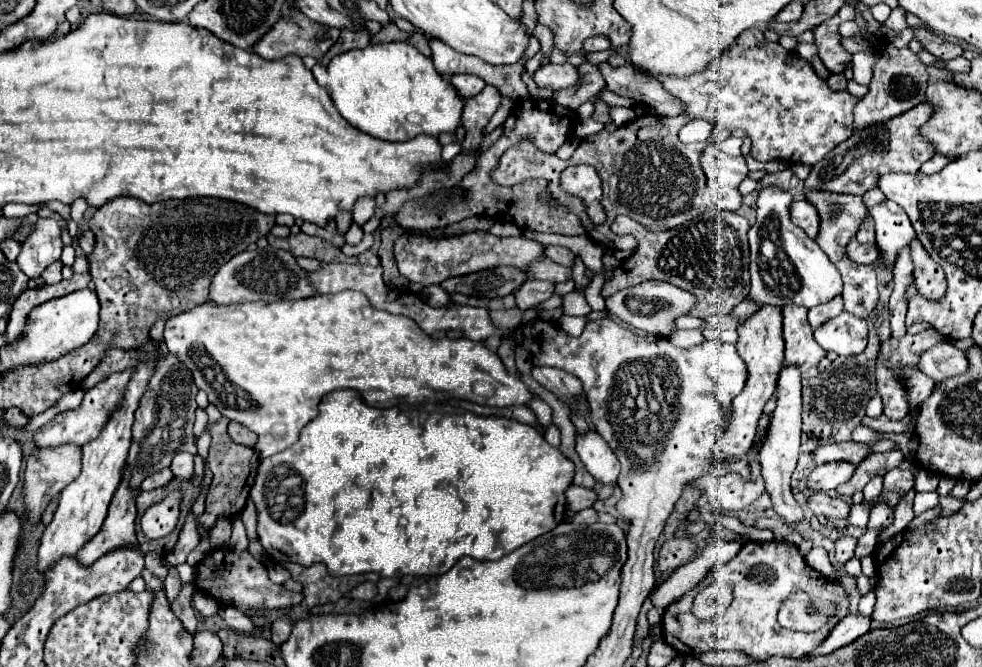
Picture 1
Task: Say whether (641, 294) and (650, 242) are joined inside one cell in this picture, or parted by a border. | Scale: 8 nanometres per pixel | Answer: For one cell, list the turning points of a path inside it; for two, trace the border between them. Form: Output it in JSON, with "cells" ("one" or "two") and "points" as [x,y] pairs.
{"cells":"two","points":[[605,298],[611,297],[621,290],[631,289],[633,286],[644,284],[646,281],[663,281],[683,289]]}

